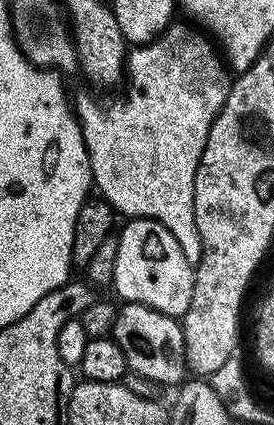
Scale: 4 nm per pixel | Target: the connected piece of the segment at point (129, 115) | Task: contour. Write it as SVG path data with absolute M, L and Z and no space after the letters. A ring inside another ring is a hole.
M172 23L166 32L148 44L140 44L128 51L125 69L127 93L120 100L102 104L91 96L79 96L76 100L74 97L73 111L83 132L91 163L91 179L97 192L99 188L98 195L108 200L116 213L123 215L124 212L124 217L161 222L161 226L165 226L165 230L177 238L177 246L181 246L185 258L189 258L191 265L195 266L203 253L193 206L195 175L209 138L209 130L221 106L225 106L232 77L216 45L202 31L194 27L186 28L179 23Z

